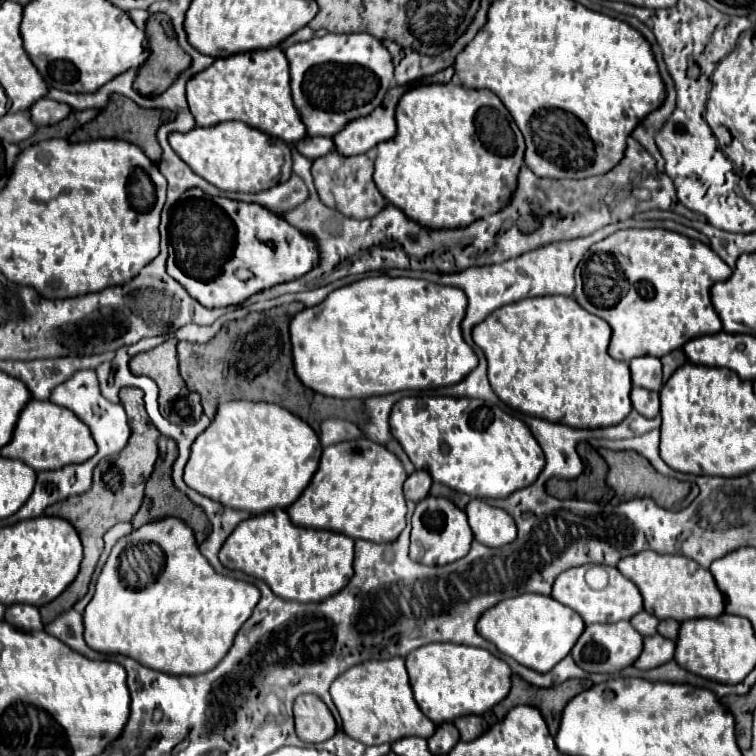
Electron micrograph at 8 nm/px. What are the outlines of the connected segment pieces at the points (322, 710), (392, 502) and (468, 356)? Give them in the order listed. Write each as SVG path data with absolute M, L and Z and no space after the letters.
M301 694L293 704L295 732L303 742L317 744L325 742L337 730L337 724L325 706L325 702L315 694Z
M369 438L345 440L345 444L323 448L323 456L311 484L287 508L287 512L297 526L339 532L353 540L363 538L371 542L393 542L405 528L405 478L407 474L401 460L383 444Z
M377 276L377 278L363 278L353 284L341 286L333 290L321 304L313 308L305 308L291 320L291 344L293 344L293 360L295 360L295 372L299 380L325 396L335 396L335 398L369 398L369 396L379 396L379 394L391 394L397 390L421 390L421 388L431 388L431 386L451 386L463 380L475 366L477 366L477 356L473 348L463 340L461 336L461 320L465 316L465 292L459 288L449 288L449 286L439 286L427 280L419 278L391 278L391 276Z

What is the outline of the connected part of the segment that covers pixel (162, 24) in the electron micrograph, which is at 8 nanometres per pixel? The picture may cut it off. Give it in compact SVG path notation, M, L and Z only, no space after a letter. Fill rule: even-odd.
M151 14L147 18L147 30L145 32L149 38L151 54L149 54L147 62L139 68L137 78L133 82L133 88L143 96L157 96L157 94L165 92L165 88L169 88L169 84L173 84L177 74L183 72L191 64L191 56L187 52L183 52L181 46L177 44L175 32L173 32L173 26L171 26L171 20L167 14Z

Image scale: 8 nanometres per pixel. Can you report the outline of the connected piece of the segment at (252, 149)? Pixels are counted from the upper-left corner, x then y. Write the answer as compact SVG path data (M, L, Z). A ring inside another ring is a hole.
M221 122L217 126L207 126L207 128L193 128L189 132L171 132L169 134L169 144L177 152L177 156L189 164L189 168L205 178L209 184L221 188L221 190L231 190L231 192L261 192L267 190L279 182L285 182L291 176L291 150L285 142L269 138L265 140L265 134L257 128L251 128L243 122Z

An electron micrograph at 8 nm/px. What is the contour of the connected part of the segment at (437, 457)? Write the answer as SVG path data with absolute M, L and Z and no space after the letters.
M409 396L401 398L389 416L391 434L403 446L417 470L427 470L435 482L479 498L507 498L515 490L533 484L545 466L545 456L525 422L483 400L449 396Z

